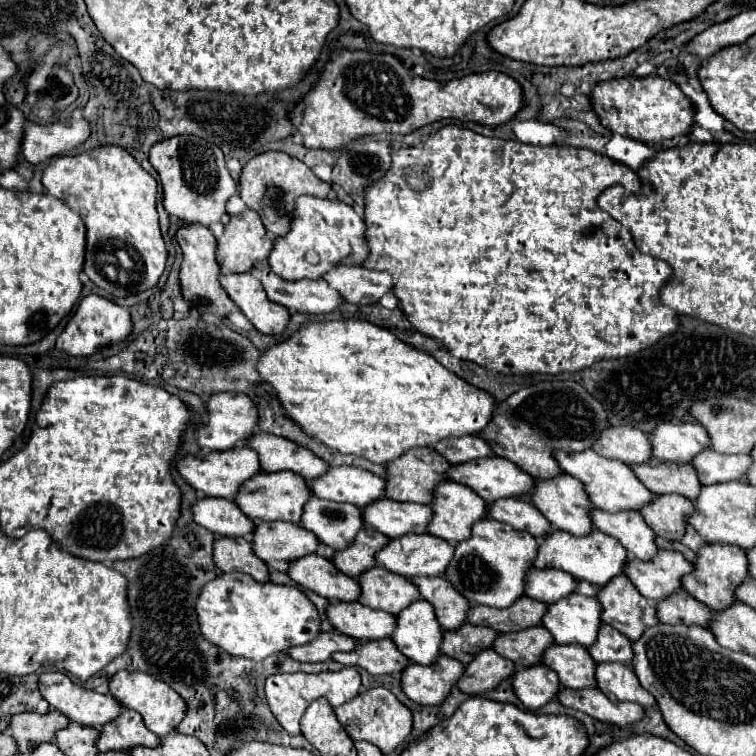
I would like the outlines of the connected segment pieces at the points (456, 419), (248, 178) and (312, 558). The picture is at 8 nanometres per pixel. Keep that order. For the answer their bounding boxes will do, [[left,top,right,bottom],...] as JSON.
[[257,318,495,464],[239,152,333,236],[287,554,361,602]]

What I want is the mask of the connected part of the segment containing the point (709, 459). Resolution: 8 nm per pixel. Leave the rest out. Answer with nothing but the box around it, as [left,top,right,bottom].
[693,450,751,484]

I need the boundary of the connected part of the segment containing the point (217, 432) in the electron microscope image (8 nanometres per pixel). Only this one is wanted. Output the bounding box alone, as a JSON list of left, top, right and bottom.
[197,392,259,450]

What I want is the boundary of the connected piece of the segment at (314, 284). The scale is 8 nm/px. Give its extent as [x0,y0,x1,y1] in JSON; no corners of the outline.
[255,262,345,314]

